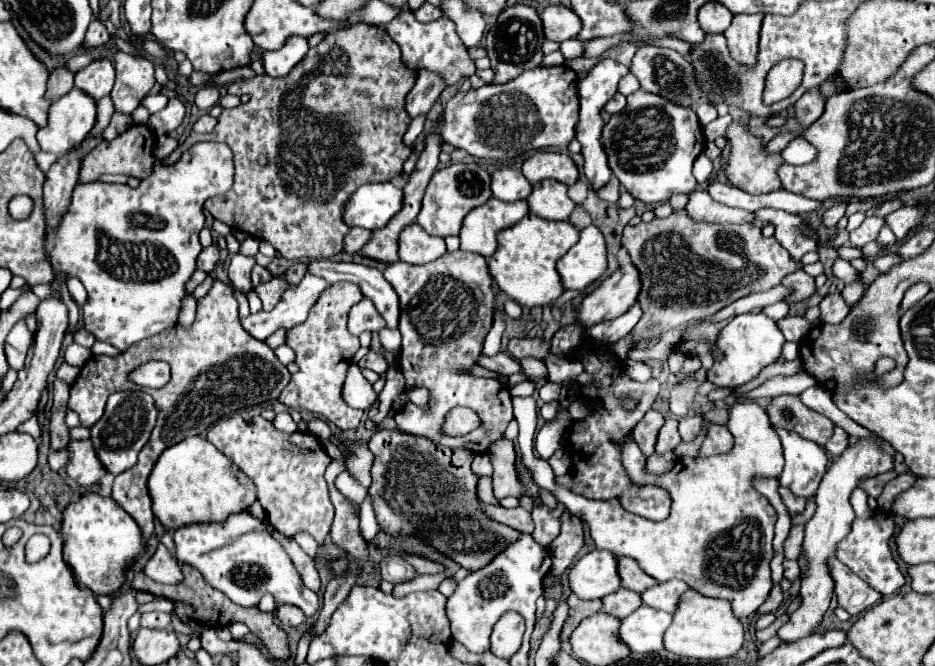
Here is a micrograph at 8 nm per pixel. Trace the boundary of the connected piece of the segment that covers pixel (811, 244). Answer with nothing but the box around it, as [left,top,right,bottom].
[757,209,817,261]

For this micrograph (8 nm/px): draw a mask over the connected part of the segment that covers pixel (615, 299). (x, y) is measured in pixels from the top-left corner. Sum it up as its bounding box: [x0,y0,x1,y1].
[577,263,641,327]

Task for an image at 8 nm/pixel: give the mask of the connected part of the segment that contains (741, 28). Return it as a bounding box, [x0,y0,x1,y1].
[723,15,763,69]

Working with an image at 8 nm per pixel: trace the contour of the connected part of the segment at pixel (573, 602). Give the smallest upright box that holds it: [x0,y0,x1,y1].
[561,593,601,641]

